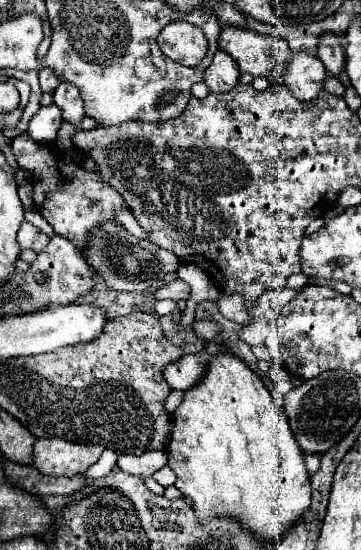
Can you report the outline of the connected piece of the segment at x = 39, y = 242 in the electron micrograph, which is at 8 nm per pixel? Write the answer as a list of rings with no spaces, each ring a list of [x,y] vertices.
[[[23,222],[21,224],[21,228],[19,228],[19,232],[17,232],[17,242],[19,242],[19,246],[21,246],[21,250],[25,250],[25,248],[29,248],[29,250],[33,250],[33,252],[41,252],[47,244],[49,244],[49,236],[47,234],[43,234],[39,228],[35,228],[31,222]]]

